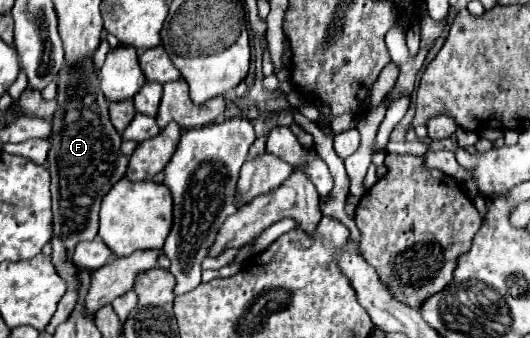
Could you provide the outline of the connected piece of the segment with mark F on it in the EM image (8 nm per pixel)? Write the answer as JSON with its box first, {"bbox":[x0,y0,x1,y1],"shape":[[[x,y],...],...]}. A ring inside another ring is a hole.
{"bbox":[46,58,128,258],"shape":[[[92,58],[80,64],[64,64],[58,74],[58,108],[52,116],[50,152],[46,158],[52,176],[54,236],[62,240],[68,258],[78,242],[98,234],[98,212],[108,190],[126,174],[128,156],[120,150],[120,134],[110,122],[108,100],[100,88],[100,76]]]}

